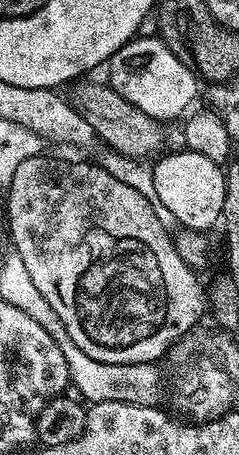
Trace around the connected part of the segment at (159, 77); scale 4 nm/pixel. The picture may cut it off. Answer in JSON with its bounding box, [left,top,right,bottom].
[106,36,200,120]

